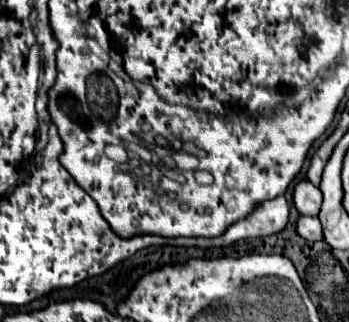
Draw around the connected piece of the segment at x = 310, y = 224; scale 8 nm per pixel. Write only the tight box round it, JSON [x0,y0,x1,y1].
[295,217,321,241]

